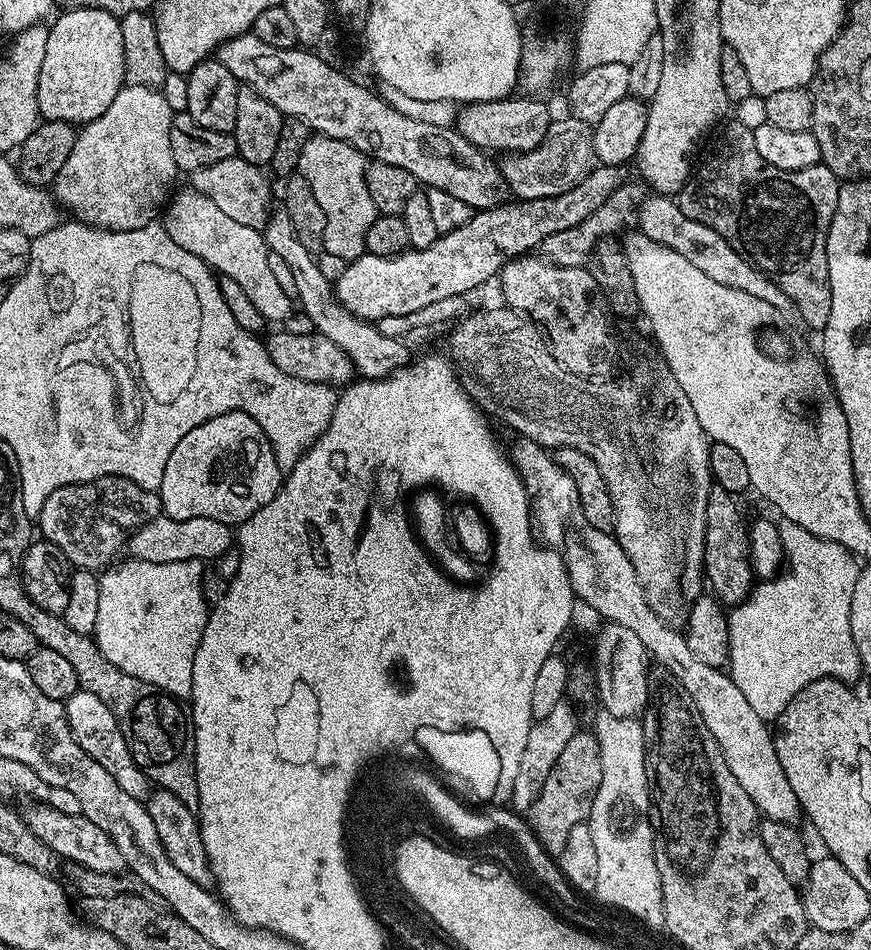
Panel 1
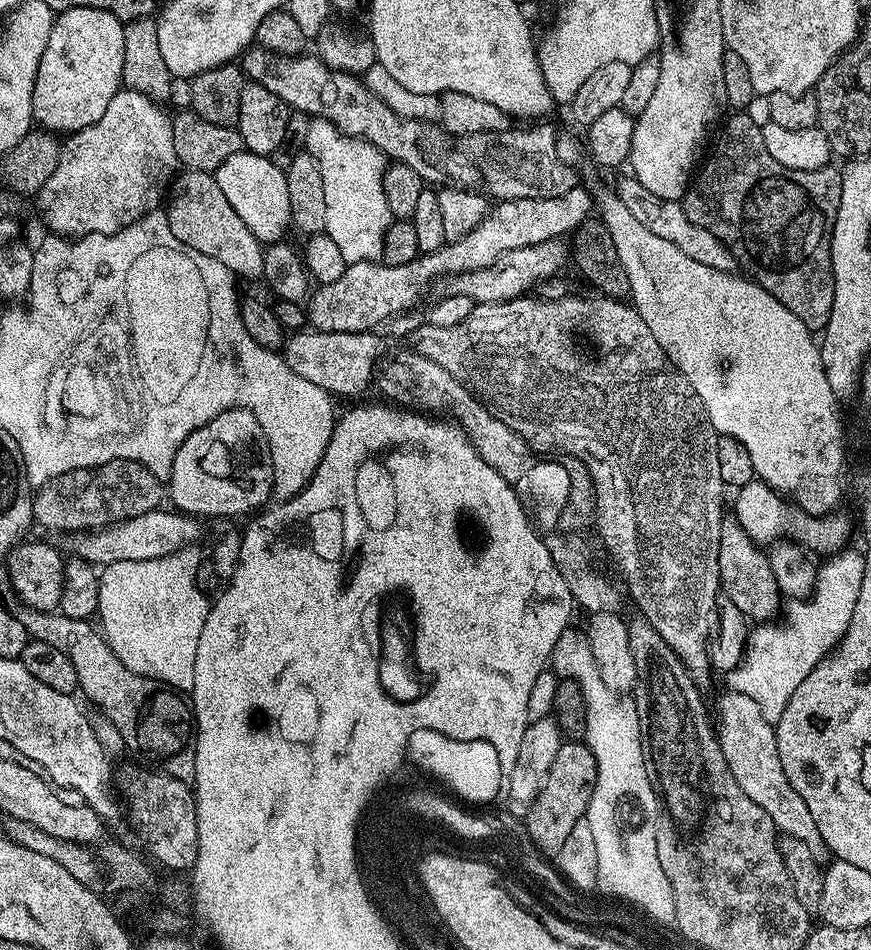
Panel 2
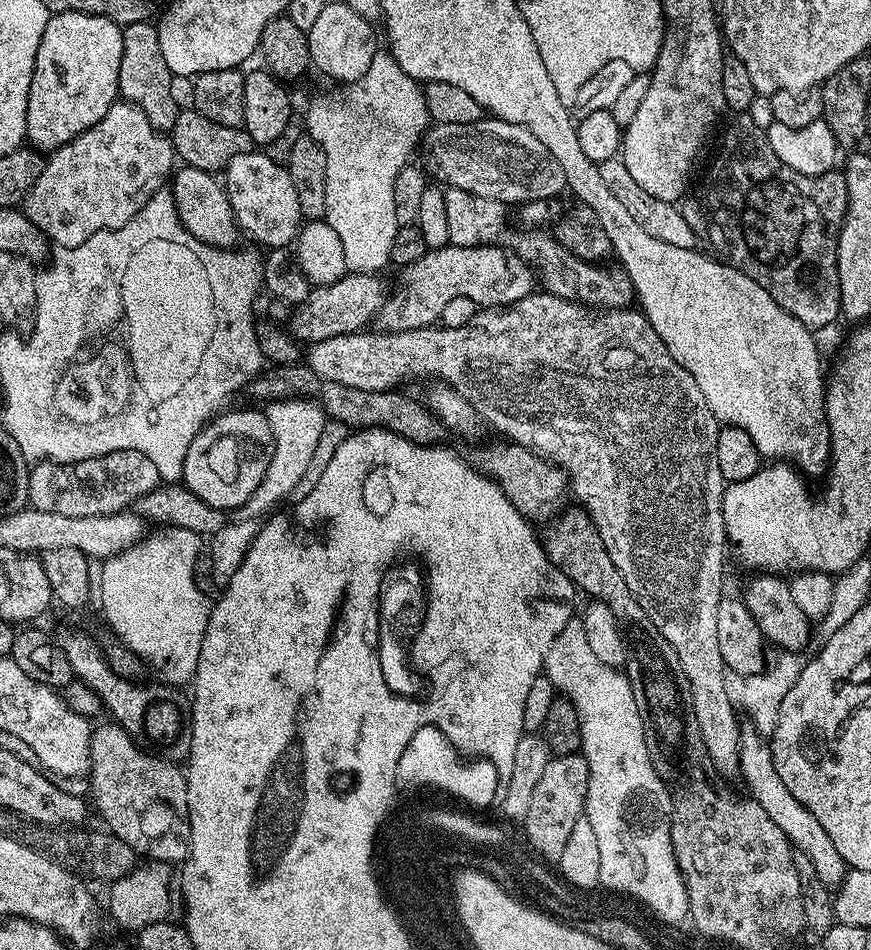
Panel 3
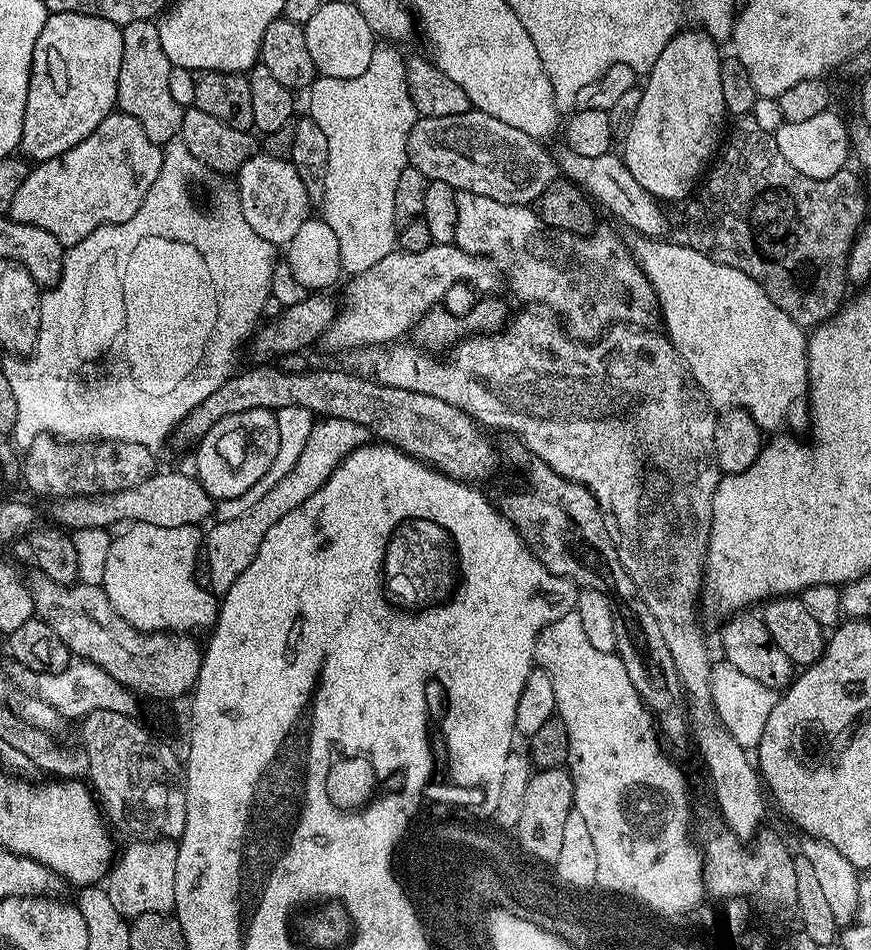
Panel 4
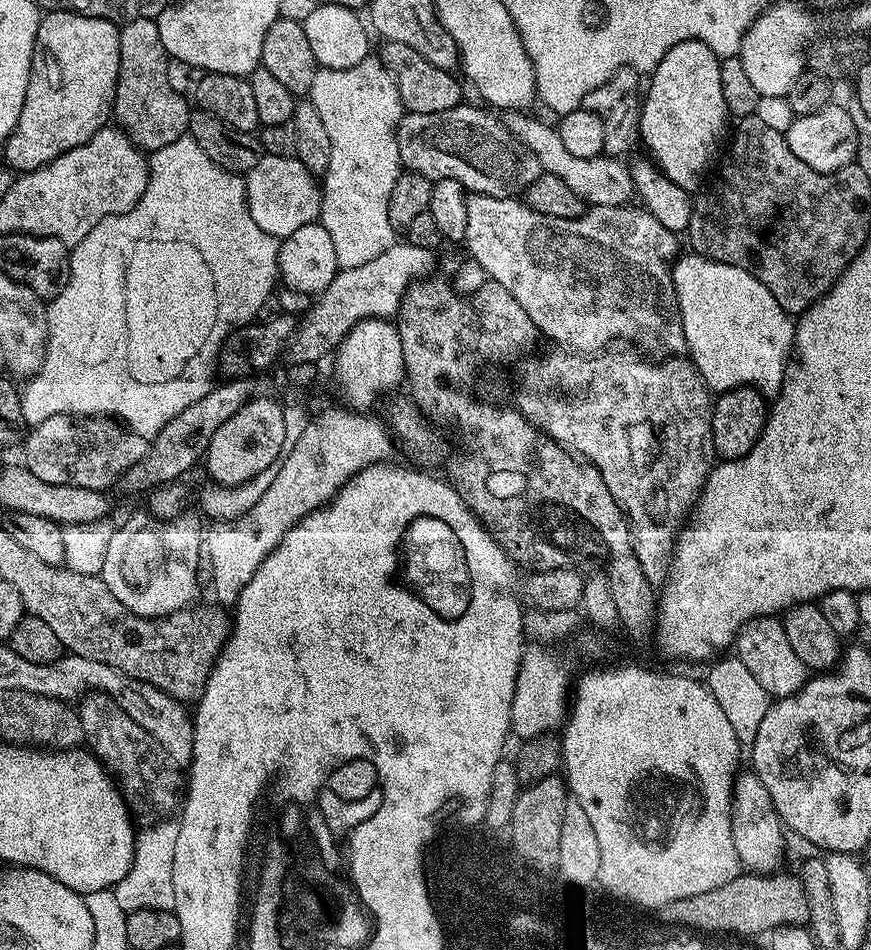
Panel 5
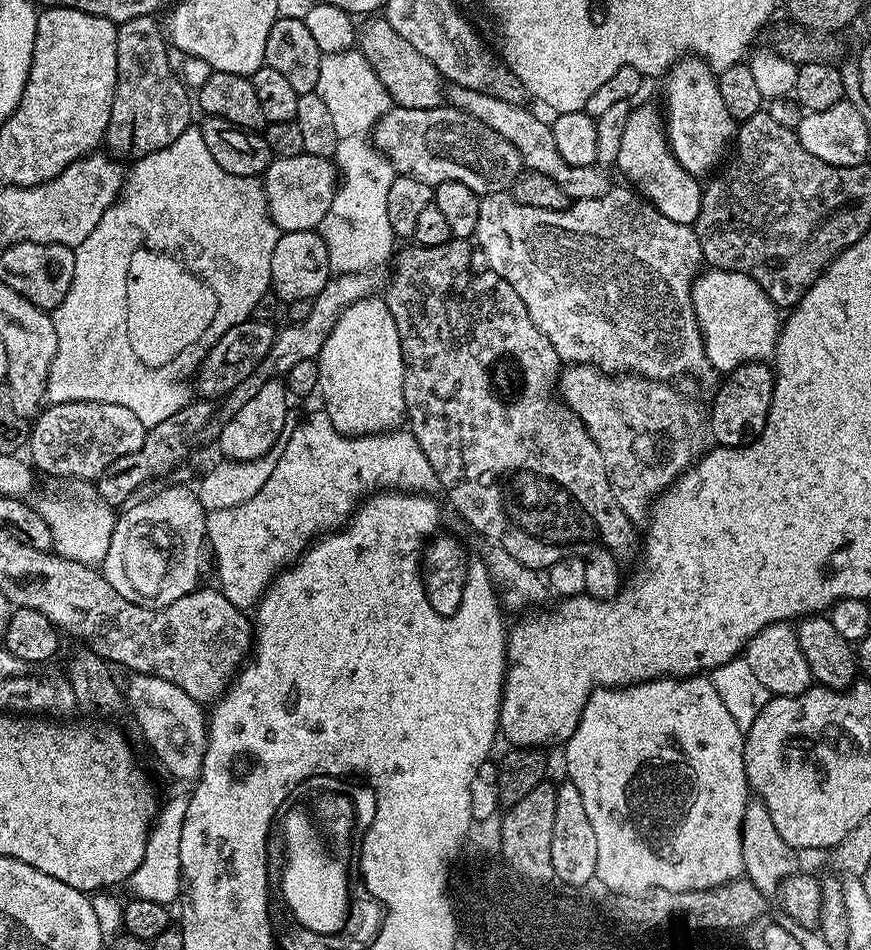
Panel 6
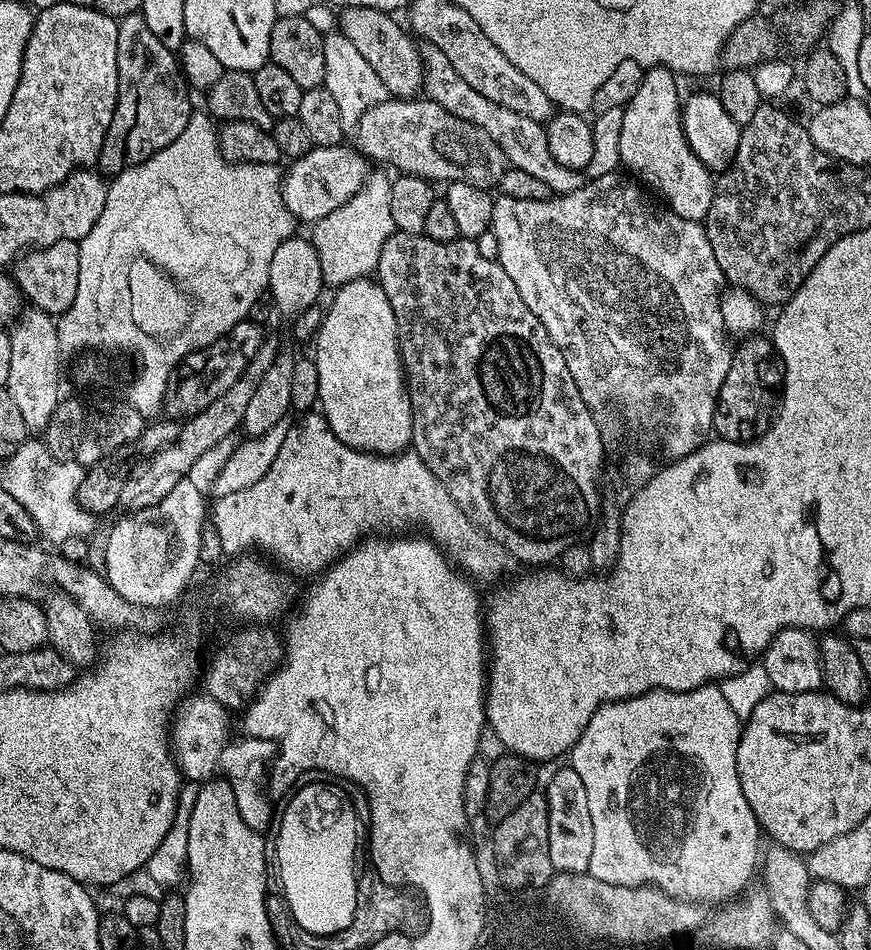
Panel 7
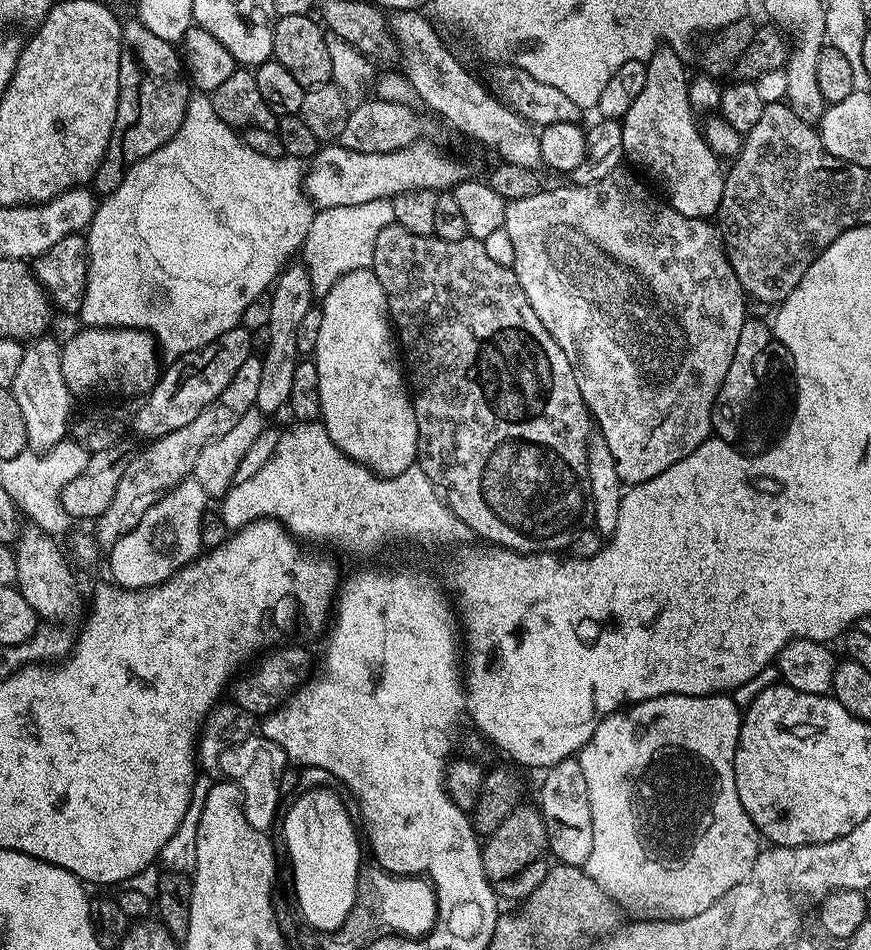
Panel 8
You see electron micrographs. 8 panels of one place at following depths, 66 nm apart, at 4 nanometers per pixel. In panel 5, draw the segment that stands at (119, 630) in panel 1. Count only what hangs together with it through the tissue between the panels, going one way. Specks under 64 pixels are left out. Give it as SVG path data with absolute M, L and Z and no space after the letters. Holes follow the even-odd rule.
M142 510L115 529L100 576L110 586L110 594L134 614L153 618L168 616L197 599L198 573L202 568L201 517L188 515L161 520Z

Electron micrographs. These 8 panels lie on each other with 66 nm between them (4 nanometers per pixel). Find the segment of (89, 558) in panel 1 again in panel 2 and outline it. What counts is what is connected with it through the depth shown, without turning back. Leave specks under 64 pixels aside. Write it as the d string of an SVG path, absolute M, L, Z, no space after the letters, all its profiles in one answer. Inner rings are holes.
M117 460L111 464L102 464L98 468L83 468L62 474L50 482L39 485L32 498L32 519L37 525L53 528L56 532L72 532L83 534L97 528L104 528L107 524L118 524L122 520L129 520L138 514L155 512L166 500L165 481L159 480L146 466L129 460Z

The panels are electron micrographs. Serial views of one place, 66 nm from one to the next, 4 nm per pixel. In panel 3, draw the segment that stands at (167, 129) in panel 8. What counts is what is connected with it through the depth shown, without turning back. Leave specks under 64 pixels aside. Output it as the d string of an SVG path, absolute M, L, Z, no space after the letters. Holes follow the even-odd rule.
M143 20L122 28L122 66L118 70L119 95L127 103L138 106L146 118L160 132L171 133L181 105L176 105L176 92L172 89L174 77L166 66L166 58L162 58L162 45L158 43L156 24Z

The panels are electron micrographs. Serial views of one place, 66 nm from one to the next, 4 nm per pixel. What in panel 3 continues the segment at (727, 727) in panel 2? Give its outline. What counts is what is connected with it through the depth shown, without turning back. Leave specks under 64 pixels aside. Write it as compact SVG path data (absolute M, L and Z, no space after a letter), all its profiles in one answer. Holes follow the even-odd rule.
M744 726L740 730L740 771L739 779L744 779L744 784L748 787L747 795L762 810L766 810L766 815L782 829L782 834L788 836L788 840L795 851L806 854L810 858L810 863L814 865L814 870L818 870L818 878L824 885L836 886L844 879L846 865L842 854L838 854L830 834L822 830L822 825L818 823L818 818L786 790L782 778L778 775L778 770L774 770L774 758L772 757L771 743L761 733L757 732L755 727Z

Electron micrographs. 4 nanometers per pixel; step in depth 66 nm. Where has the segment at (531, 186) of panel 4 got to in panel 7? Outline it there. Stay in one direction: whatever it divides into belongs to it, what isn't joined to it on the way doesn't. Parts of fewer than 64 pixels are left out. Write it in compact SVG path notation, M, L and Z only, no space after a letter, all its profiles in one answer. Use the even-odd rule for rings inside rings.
M389 98L378 102L358 118L354 132L355 151L365 160L389 164L397 168L397 173L423 176L429 182L461 180L470 186L492 190L510 166L506 154L502 154L502 146L498 146L486 130L474 126L474 122L454 118L450 110L442 110L438 102L427 98Z

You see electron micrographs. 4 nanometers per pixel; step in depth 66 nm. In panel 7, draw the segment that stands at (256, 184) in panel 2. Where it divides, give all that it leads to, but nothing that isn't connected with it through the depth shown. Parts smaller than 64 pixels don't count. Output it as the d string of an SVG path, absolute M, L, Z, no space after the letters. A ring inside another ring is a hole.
M340 144L325 148L312 147L302 158L291 161L282 176L280 193L286 210L297 221L305 220L308 226L338 210L364 185L370 175L369 161L351 147Z

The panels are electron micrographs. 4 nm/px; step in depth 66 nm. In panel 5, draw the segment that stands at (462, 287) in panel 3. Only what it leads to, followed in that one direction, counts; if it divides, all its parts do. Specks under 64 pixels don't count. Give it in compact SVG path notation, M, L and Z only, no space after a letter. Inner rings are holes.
M394 242L378 258L365 262L363 266L340 268L334 282L315 297L312 308L297 323L296 333L286 349L291 363L322 361L323 356L331 357L346 338L349 330L363 320L387 320L395 317L400 303L413 283L427 277L436 264L437 253L430 248L414 246L407 242Z

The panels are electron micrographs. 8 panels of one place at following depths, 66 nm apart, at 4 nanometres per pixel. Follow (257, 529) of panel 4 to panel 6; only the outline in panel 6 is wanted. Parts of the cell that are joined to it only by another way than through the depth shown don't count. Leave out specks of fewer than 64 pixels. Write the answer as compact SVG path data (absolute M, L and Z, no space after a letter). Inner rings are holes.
M317 410L310 413L304 421L295 425L270 478L252 498L241 505L207 513L204 530L207 547L212 547L212 556L216 559L216 576L220 579L218 590L235 608L251 609L264 594L266 585L281 569L291 565L317 538L345 527L362 501L381 490L417 494L441 491L438 474L434 474L430 458L422 454L422 446L418 446L411 431L393 430L376 432L372 436L348 436L339 432L334 422L330 422L327 412Z

